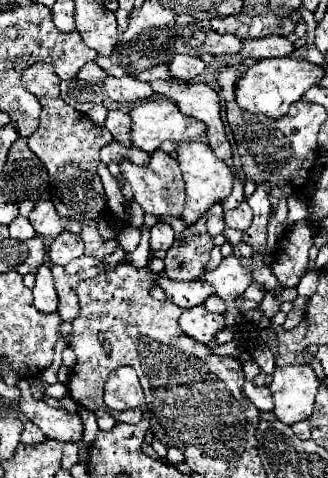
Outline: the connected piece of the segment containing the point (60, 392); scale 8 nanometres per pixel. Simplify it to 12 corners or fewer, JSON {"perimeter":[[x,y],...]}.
{"perimeter":[[63,382],[45,384],[45,396],[61,400],[68,395]]}

